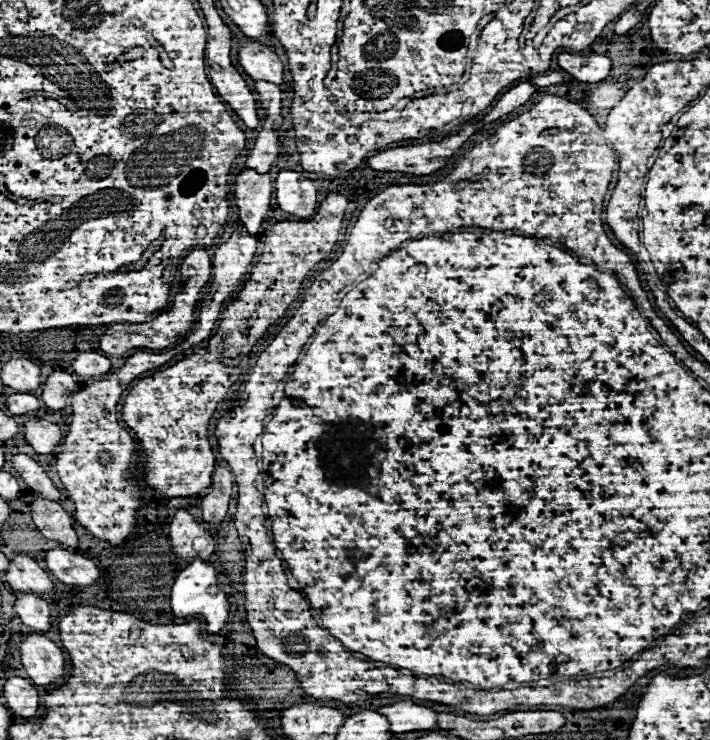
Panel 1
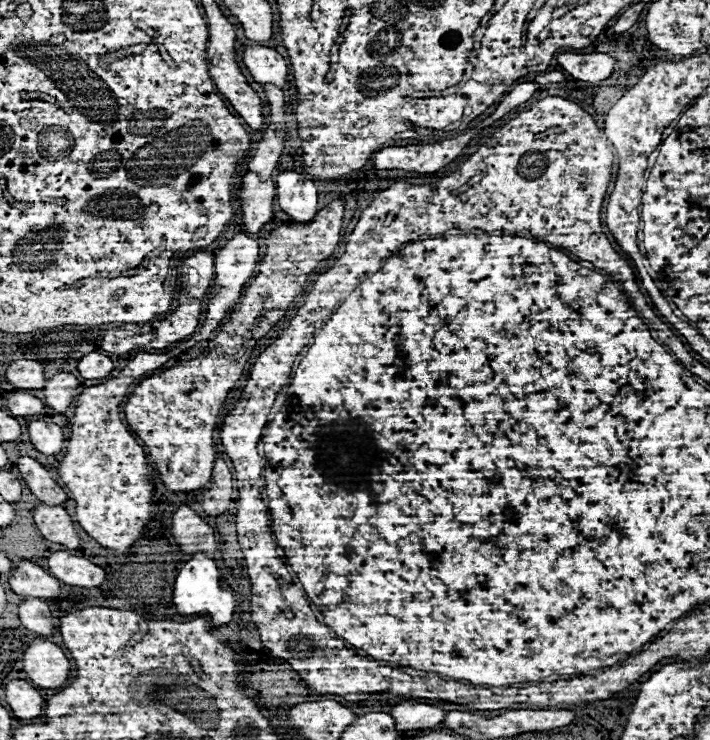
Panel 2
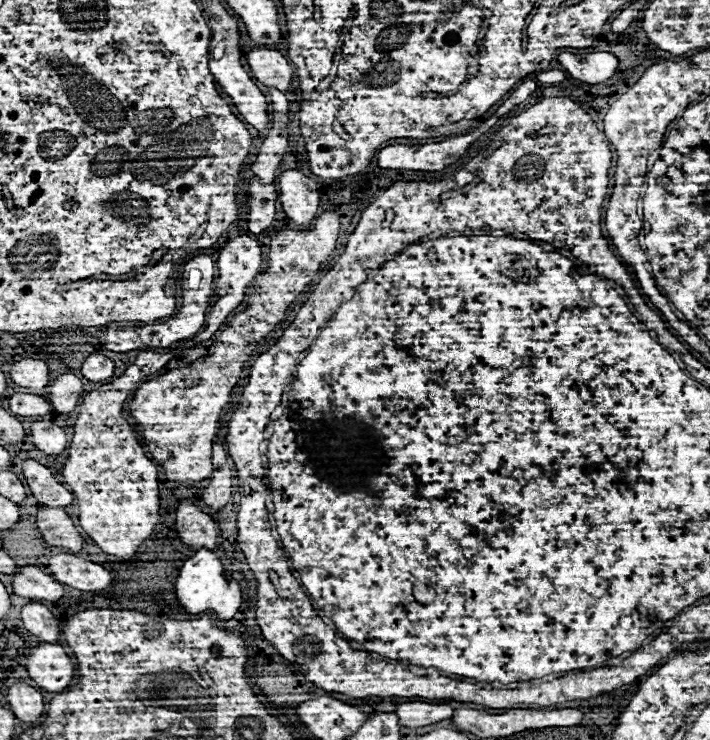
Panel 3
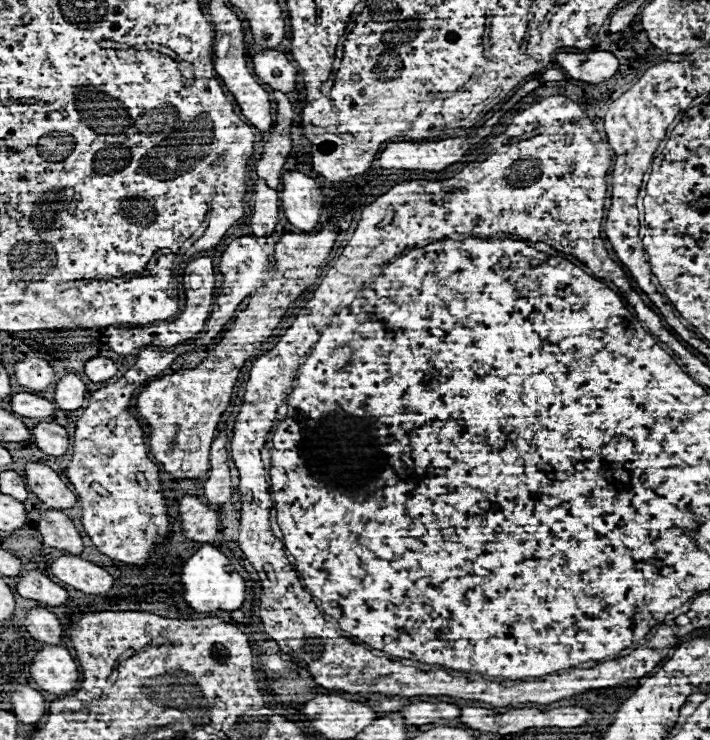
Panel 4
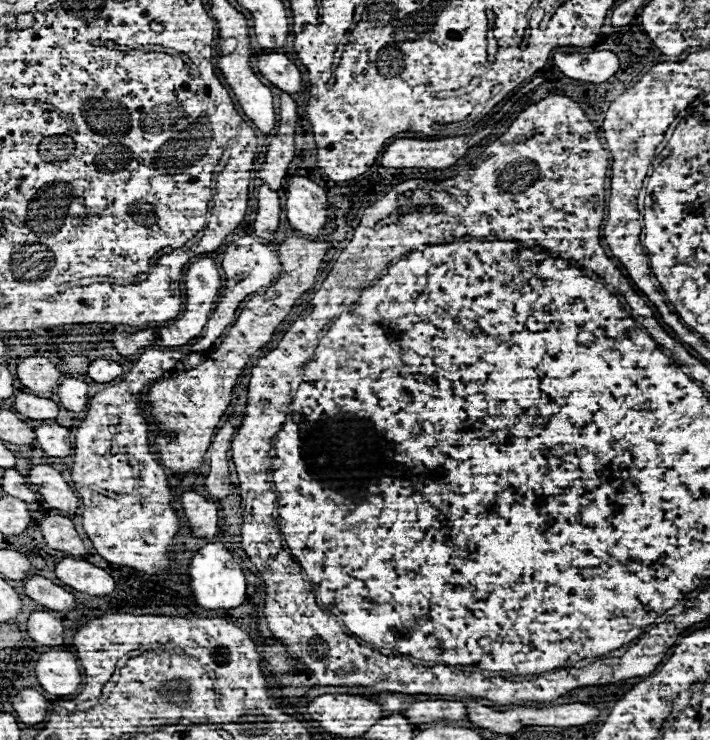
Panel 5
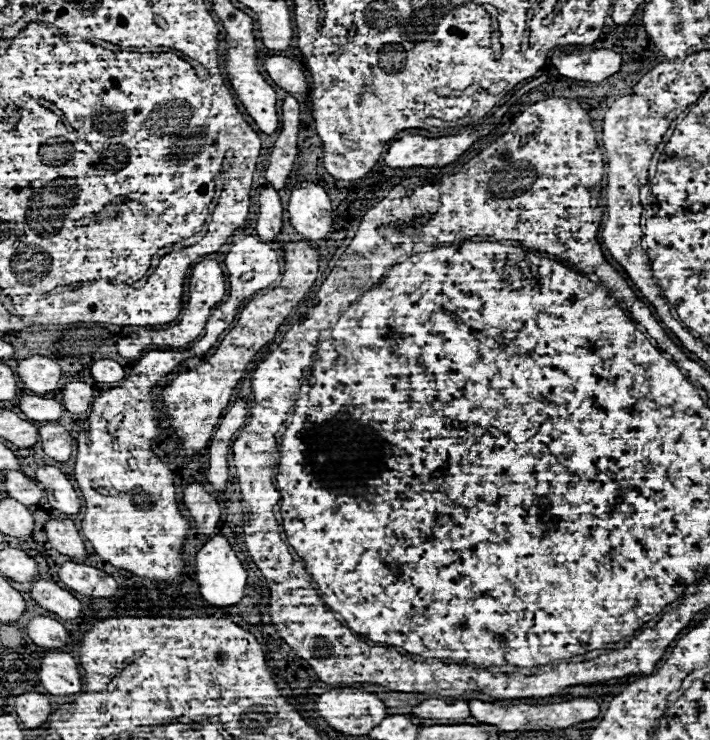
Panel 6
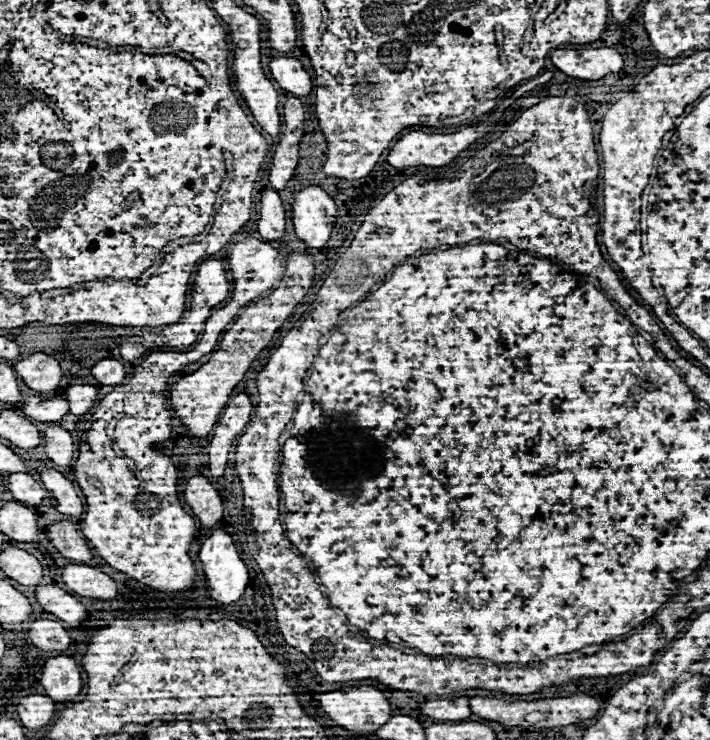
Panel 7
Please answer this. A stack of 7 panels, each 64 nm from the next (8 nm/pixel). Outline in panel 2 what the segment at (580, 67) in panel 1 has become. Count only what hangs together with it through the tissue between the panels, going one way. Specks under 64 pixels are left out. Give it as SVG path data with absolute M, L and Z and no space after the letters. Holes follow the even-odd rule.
M564 52L558 56L558 64L568 74L572 74L576 80L596 84L596 82L606 80L612 74L616 60L610 58L608 54L602 54L602 52L592 52L592 54Z

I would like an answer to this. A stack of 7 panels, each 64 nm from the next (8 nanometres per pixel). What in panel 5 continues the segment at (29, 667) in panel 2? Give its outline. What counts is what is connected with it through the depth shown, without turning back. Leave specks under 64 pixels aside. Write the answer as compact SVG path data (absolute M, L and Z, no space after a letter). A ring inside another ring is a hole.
M46 650L34 668L38 684L54 696L76 694L82 682L76 658L68 650Z

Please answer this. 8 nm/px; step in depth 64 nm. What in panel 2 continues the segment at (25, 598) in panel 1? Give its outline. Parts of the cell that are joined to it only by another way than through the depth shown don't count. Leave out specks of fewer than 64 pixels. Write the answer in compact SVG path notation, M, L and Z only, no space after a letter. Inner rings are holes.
M26 596L18 604L18 614L20 614L22 624L28 630L32 630L32 632L36 632L40 636L46 636L46 638L52 636L52 630L54 630L52 614L50 614L50 608L48 608L48 604L44 600Z

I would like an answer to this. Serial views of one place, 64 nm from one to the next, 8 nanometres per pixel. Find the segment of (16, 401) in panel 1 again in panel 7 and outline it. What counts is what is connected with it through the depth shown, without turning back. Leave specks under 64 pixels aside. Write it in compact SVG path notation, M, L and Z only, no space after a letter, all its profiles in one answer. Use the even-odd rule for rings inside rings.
M28 396L22 404L22 412L38 422L58 422L64 414L68 414L68 402L58 396Z

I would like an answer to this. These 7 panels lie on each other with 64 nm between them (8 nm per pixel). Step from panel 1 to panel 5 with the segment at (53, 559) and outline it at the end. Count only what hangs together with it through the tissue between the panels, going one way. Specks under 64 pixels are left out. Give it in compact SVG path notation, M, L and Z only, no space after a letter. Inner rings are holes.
M72 556L62 558L56 564L54 572L64 584L72 586L78 592L90 594L90 596L112 594L114 586L116 586L114 578L106 570L102 570L102 568L98 568L86 560L72 558Z

